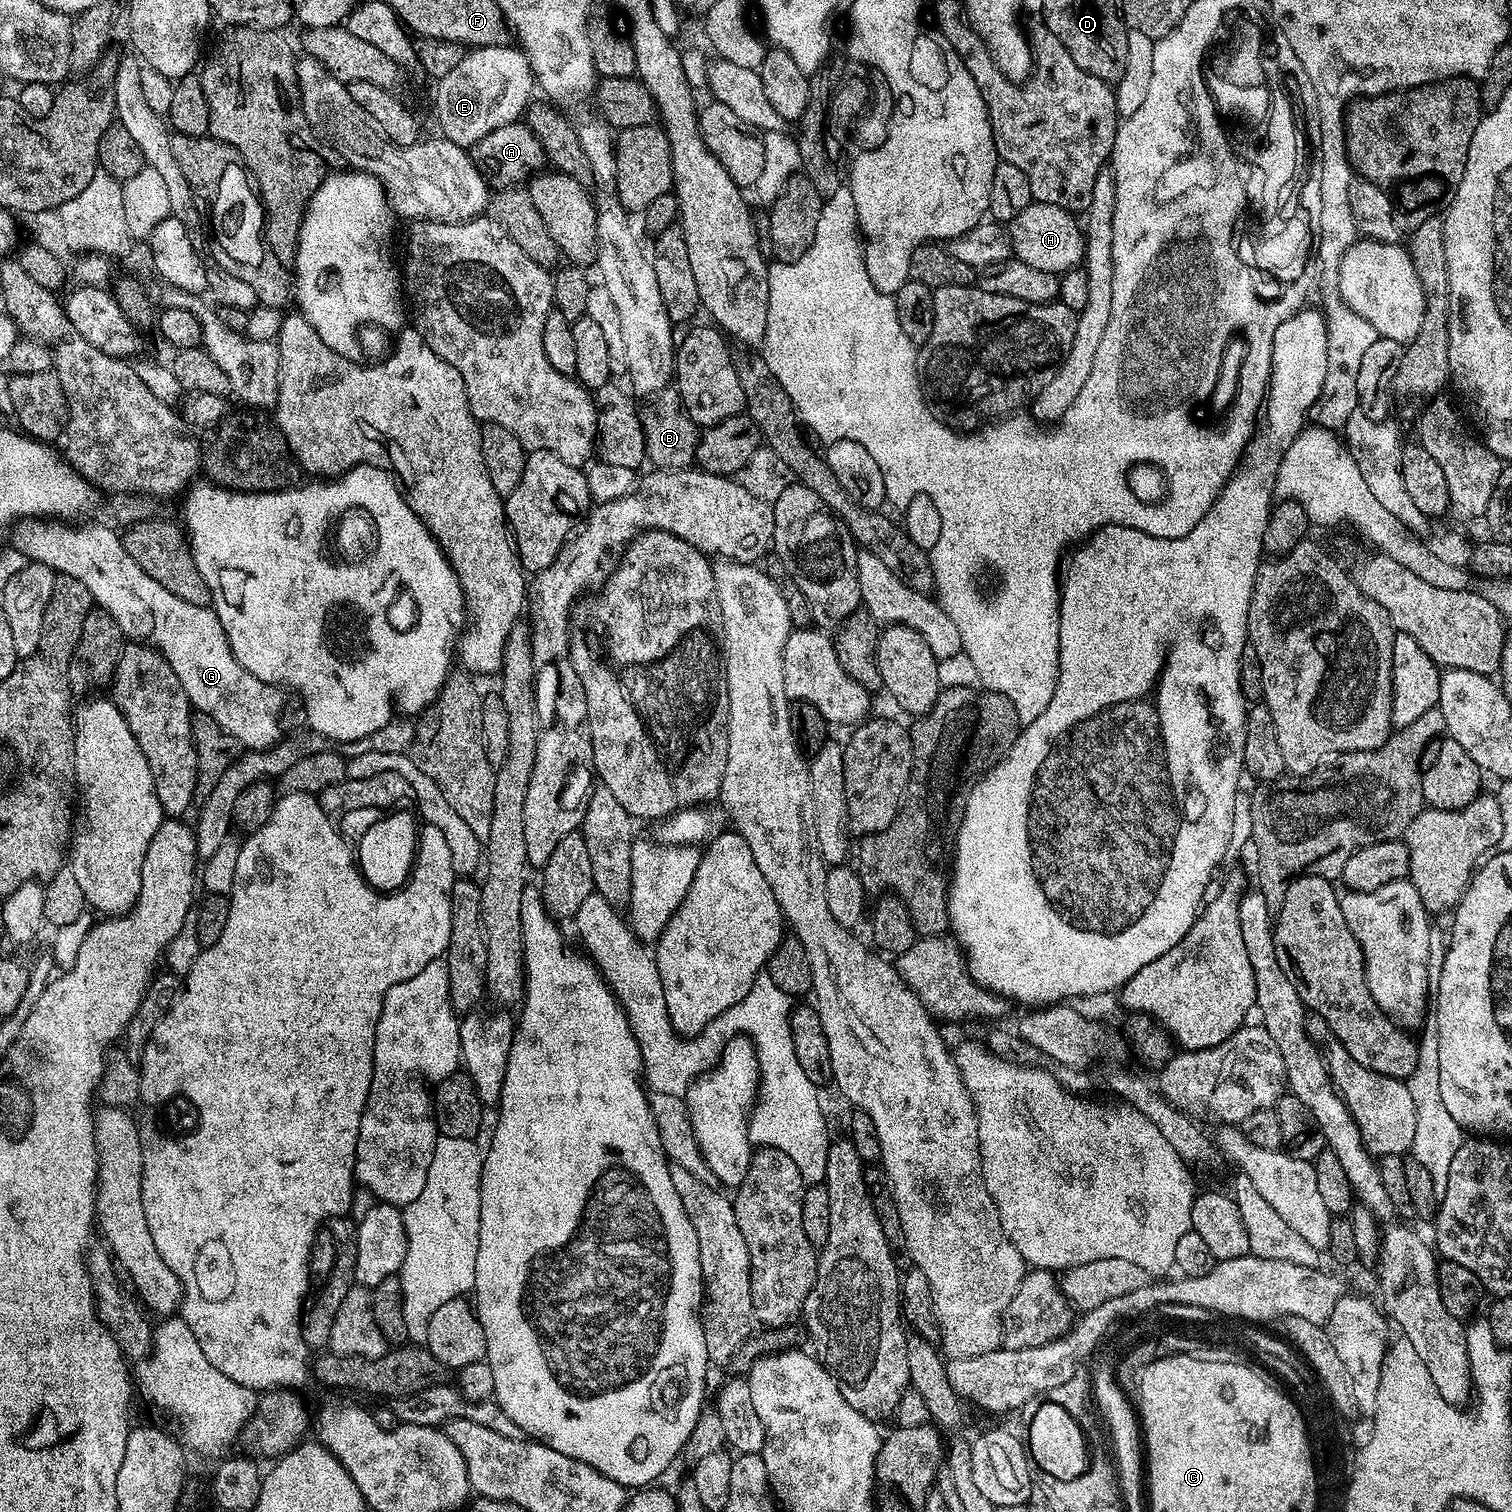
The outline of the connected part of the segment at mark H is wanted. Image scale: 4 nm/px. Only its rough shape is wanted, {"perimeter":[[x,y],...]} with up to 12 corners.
{"perimeter":[[1033,202],[1010,221],[1015,259],[1063,274],[1084,262],[1082,224]]}

